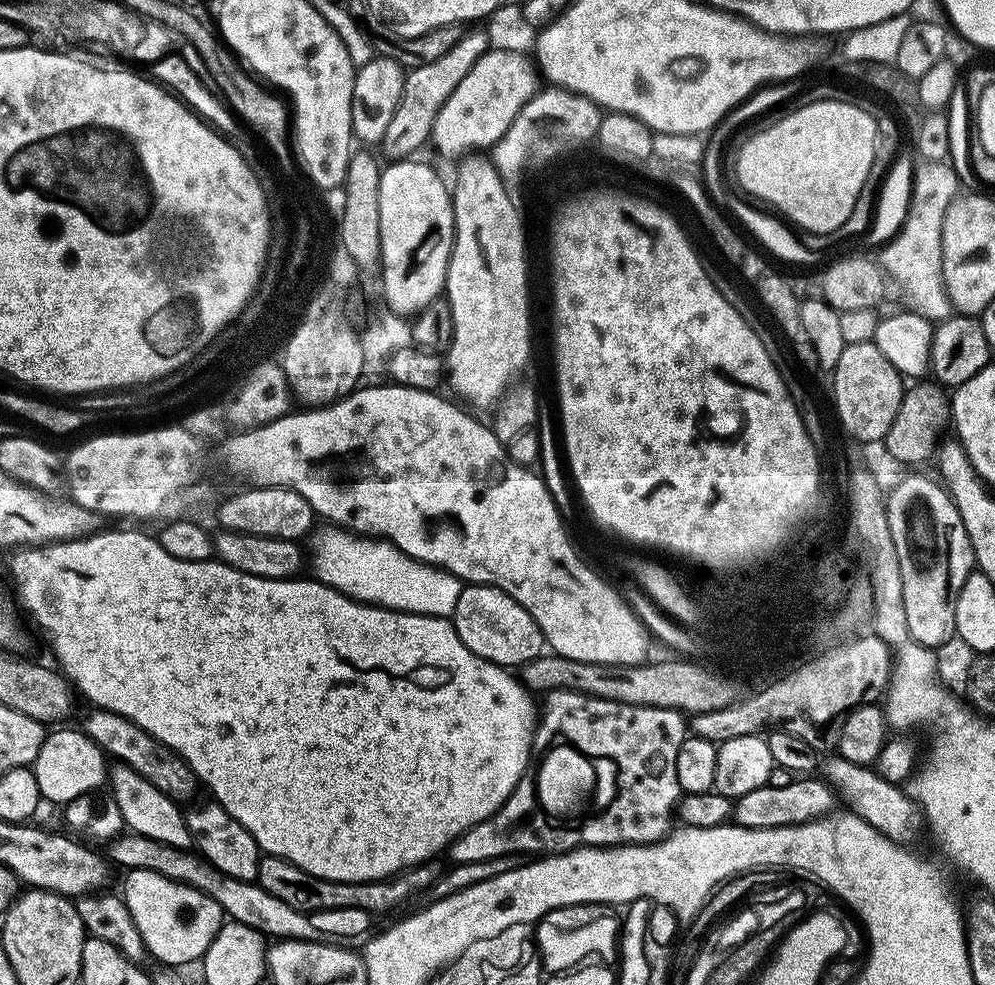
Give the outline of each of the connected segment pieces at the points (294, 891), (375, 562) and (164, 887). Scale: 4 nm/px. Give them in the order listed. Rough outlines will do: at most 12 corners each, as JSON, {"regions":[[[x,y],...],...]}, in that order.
{"regions":[[[265,855],[255,883],[307,914],[388,912],[420,888],[420,870],[334,882]],[[324,536],[310,568],[351,600],[451,617],[462,581],[392,544]],[[127,869],[122,899],[147,955],[192,964],[222,906],[154,870]]]}

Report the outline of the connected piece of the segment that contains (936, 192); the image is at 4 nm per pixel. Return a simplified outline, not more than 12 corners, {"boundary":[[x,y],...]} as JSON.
{"boundary":[[949,163],[917,165],[907,218],[885,265],[933,322],[954,312],[942,228],[960,183]]}

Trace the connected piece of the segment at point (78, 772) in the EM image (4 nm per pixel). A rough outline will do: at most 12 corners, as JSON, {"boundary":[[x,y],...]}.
{"boundary":[[49,731],[30,767],[57,806],[95,793],[105,753],[79,731]]}

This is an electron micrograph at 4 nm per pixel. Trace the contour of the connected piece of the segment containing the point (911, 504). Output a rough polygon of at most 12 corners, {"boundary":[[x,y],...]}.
{"boundary":[[902,477],[885,514],[908,634],[937,650],[976,559],[933,477]]}

